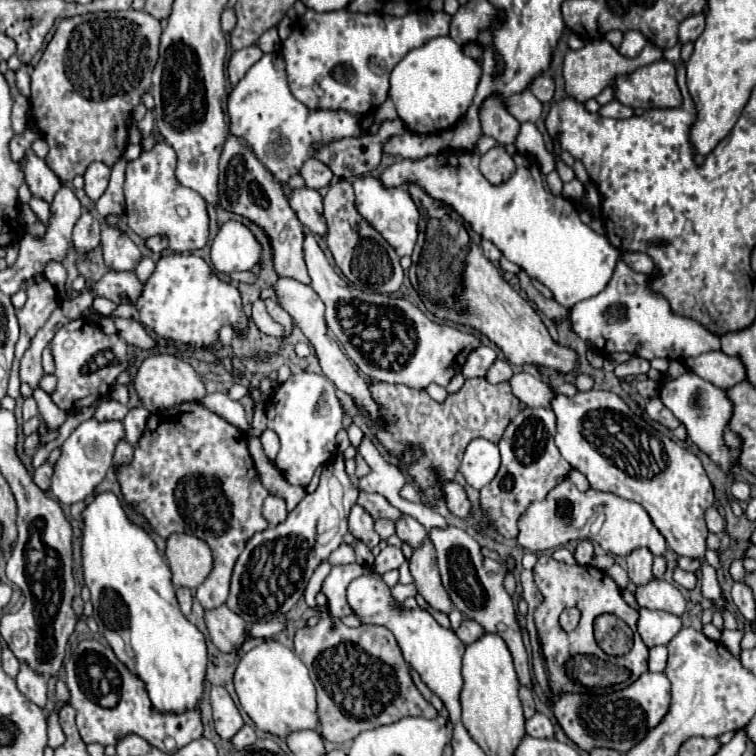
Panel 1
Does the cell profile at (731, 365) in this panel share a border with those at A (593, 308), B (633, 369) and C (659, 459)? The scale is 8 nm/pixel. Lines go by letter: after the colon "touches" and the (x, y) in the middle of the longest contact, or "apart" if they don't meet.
A: touches (701, 353)
B: apart
C: apart

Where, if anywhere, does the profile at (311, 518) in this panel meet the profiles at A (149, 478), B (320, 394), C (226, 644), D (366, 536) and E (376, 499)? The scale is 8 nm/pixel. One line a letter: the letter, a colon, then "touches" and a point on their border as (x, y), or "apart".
A: touches (236, 561)
B: touches (330, 458)
C: touches (237, 614)
D: touches (349, 517)
E: touches (357, 496)

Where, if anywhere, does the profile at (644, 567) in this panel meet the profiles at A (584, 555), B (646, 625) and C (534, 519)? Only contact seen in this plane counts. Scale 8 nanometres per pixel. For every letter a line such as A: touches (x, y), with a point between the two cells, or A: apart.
A: apart
B: apart
C: touches (640, 548)

